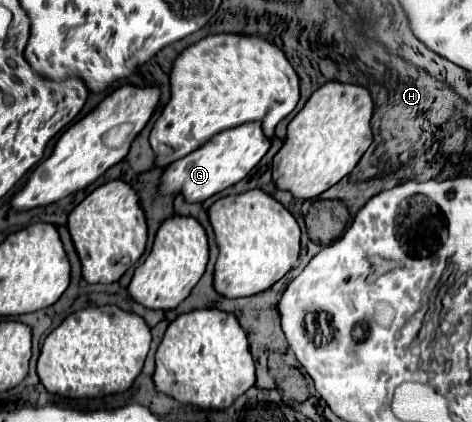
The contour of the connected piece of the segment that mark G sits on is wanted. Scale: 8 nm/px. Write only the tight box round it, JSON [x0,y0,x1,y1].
[159,122,271,202]

